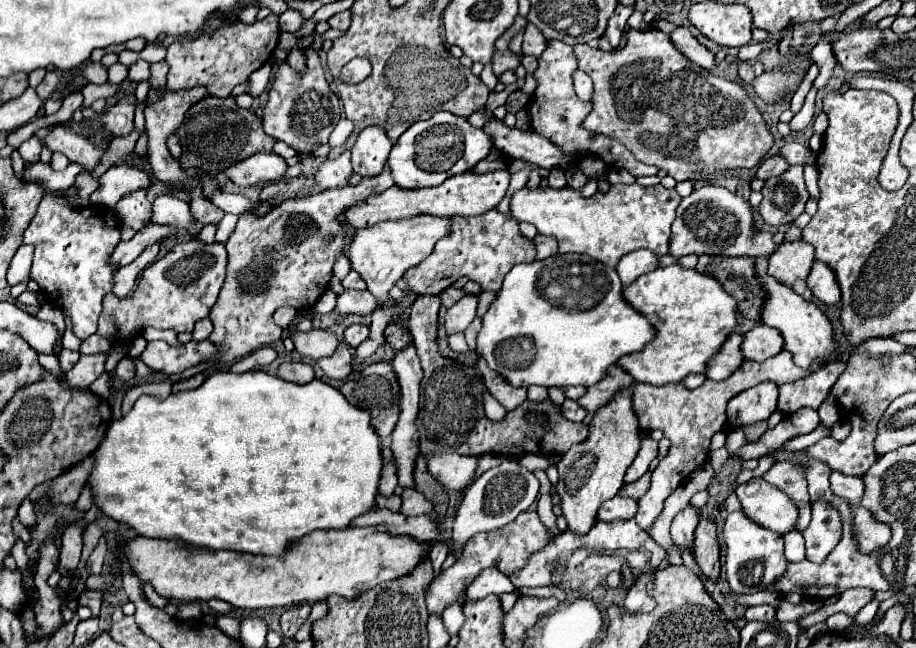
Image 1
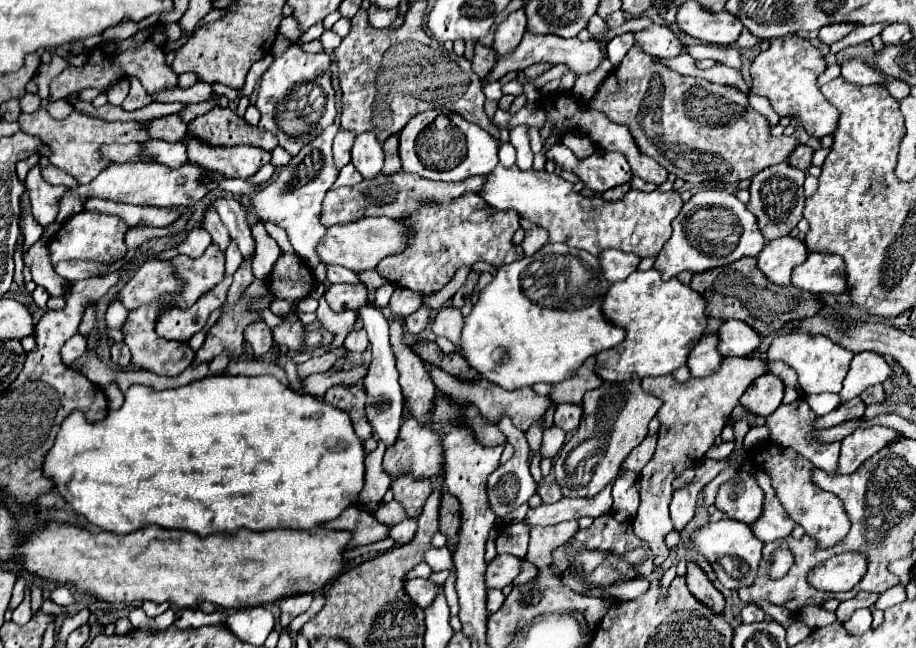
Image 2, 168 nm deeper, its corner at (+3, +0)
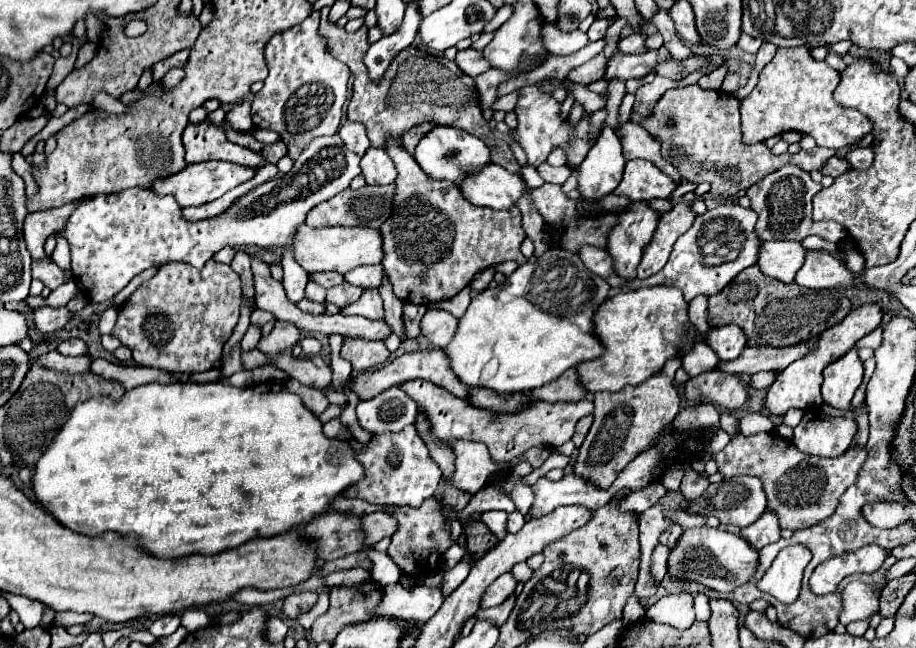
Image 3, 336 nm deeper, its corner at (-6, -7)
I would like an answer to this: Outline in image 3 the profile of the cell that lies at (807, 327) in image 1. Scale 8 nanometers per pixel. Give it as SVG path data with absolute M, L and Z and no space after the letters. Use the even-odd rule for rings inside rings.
M858 348L848 350L842 358L830 362L824 368L822 398L826 404L838 410L846 410L858 386L862 384L864 366L858 358Z

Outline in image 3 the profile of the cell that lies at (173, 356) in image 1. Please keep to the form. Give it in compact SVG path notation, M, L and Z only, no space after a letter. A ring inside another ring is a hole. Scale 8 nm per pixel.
M210 260L204 264L204 268L194 268L186 262L168 262L158 268L154 278L140 284L140 288L126 300L126 304L120 308L118 322L112 334L132 350L134 362L138 366L150 366L174 374L206 372L214 368L216 362L220 360L222 346L230 338L238 322L240 294L242 294L240 276L228 264Z

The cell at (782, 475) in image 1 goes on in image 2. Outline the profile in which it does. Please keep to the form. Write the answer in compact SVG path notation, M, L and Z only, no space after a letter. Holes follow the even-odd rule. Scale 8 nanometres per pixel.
M745 463L745 469L755 475L759 487L765 491L765 501L763 501L763 515L751 523L751 531L755 535L759 535L761 541L777 541L777 539L783 539L787 535L791 535L791 529L793 529L793 521L791 517L783 511L783 507L779 505L779 499L771 487L771 479L765 471L759 471L757 467L753 467L751 463Z

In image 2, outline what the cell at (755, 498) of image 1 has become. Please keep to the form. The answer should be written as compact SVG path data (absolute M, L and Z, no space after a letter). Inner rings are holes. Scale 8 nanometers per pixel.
M741 467L719 487L715 495L715 507L727 517L751 525L763 511L763 491L757 485L757 479Z

